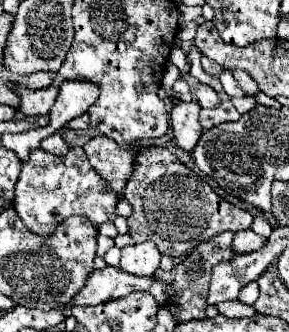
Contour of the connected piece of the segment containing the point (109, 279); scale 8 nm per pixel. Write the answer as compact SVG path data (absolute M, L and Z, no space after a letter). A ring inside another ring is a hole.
M105 267L105 269L95 269L85 287L73 297L71 305L99 305L109 299L125 297L127 293L133 291L147 291L151 293L159 305L165 305L171 295L175 295L175 289L167 281L159 281L155 277L135 277L127 275L121 269L115 267Z

